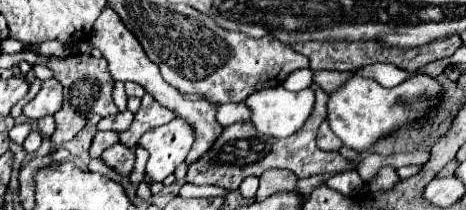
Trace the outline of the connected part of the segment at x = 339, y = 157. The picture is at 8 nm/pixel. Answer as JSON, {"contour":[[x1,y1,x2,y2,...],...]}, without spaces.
{"contour":[[312,85,312,89,316,93,316,107,314,107,310,119,306,121,306,125,300,131,296,131,296,135,290,135,290,137,278,141,274,137,260,135,256,131,256,127,252,127,252,121,234,123,222,131,218,141,212,145,212,149,200,161,196,161,194,165,188,167,186,181,194,183,194,185,218,185,218,187,226,187,226,189,234,191,234,189,238,189,238,185,242,183,244,177,248,177,248,175,260,177,266,169,272,169,272,167,290,169,292,173,296,173,296,177,352,171,354,163,350,159,346,159,342,153,338,153,338,151,326,153,316,147,318,127,328,117,328,113,326,113,328,93,320,85]]}

